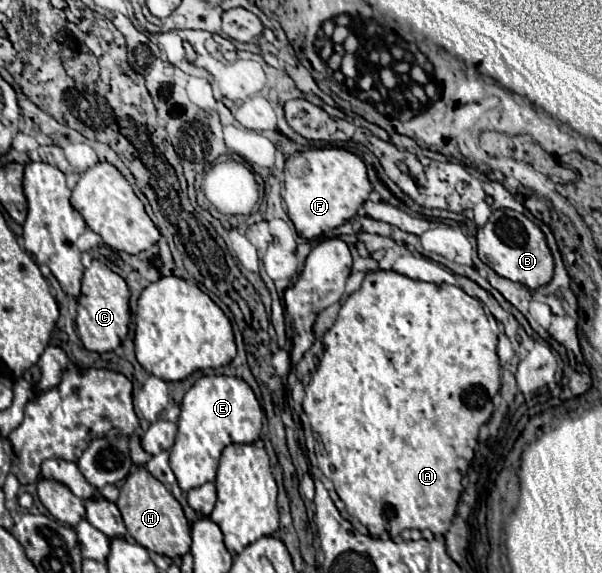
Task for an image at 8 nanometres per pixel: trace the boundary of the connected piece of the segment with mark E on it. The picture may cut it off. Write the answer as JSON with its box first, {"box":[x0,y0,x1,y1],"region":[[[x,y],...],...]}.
{"box":[171,375,263,491],"region":[[[203,375],[185,393],[177,421],[177,439],[171,447],[171,469],[183,491],[215,481],[215,471],[225,445],[253,443],[259,439],[263,409],[253,389],[239,377]]]}

